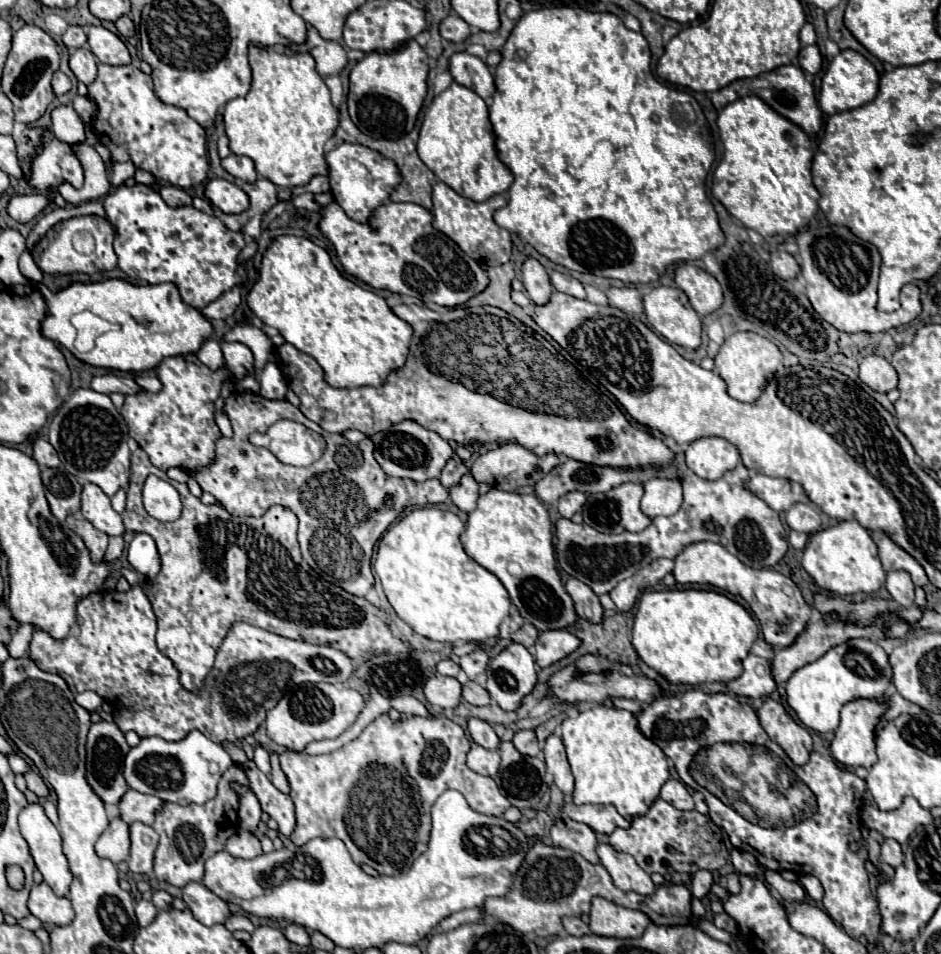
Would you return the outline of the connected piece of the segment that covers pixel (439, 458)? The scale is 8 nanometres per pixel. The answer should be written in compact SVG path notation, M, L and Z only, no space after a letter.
M401 421L391 429L373 435L371 441L375 445L373 455L387 475L407 477L413 481L427 481L439 477L445 463L453 457L453 449L445 439L441 439L435 431L429 431L415 421Z

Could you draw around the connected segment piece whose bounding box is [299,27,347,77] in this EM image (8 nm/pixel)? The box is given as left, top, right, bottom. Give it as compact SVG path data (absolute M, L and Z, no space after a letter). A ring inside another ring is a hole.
M307 27L307 43L299 47L307 51L317 61L317 71L321 77L339 75L339 71L347 65L347 53L341 43L323 39L315 27Z

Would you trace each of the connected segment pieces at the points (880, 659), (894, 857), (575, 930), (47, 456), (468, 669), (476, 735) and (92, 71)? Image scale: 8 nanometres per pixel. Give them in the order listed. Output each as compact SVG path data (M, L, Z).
M849 639L849 665L847 645L829 649L821 659L797 669L787 681L787 703L793 707L803 725L813 731L835 731L839 725L839 711L853 699L883 699L893 681L889 657L877 641Z
M885 839L881 845L881 861L889 863L891 867L899 867L903 863L901 845L895 839Z
M565 917L563 919L563 927L573 937L581 937L581 935L587 935L589 933L589 927L579 917Z
M37 439L33 443L33 459L39 465L47 465L47 467L59 467L59 457L57 451L53 449L53 445L47 439Z
M475 649L473 653L469 655L463 655L459 659L459 667L467 673L469 679L475 679L477 675L481 675L487 667L487 661L489 661L489 655L483 651L483 649Z
M475 717L473 719L467 719L467 731L469 731L471 739L477 745L481 745L485 749L497 749L499 737L495 735L495 731L493 731L493 727L489 723L485 723L481 719L475 719Z
M77 49L71 59L69 59L69 67L71 71L75 73L77 81L85 83L85 85L91 85L97 77L97 61L95 61L95 55L89 51L89 49Z

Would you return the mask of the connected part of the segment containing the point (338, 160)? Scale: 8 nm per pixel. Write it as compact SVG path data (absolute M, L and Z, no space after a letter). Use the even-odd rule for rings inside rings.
M341 143L327 155L327 163L333 200L357 223L369 223L373 211L385 205L389 195L401 183L401 173L391 159L359 143Z

